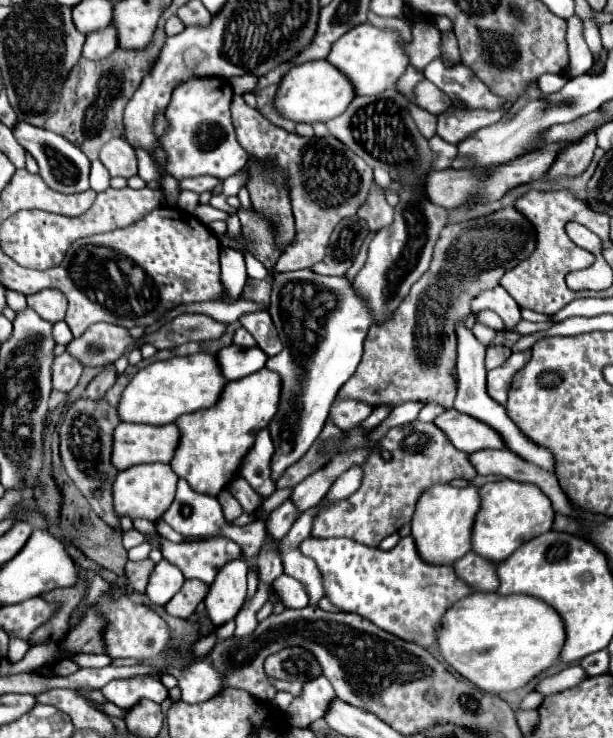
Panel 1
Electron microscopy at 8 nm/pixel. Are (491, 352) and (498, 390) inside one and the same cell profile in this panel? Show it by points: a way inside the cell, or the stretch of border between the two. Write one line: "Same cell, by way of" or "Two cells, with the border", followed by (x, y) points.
Two cells, with the border (487, 371), (492, 371), (492, 369), (496, 369), (500, 367), (500, 365), (503, 365), (509, 359), (509, 356), (513, 355), (513, 352)

